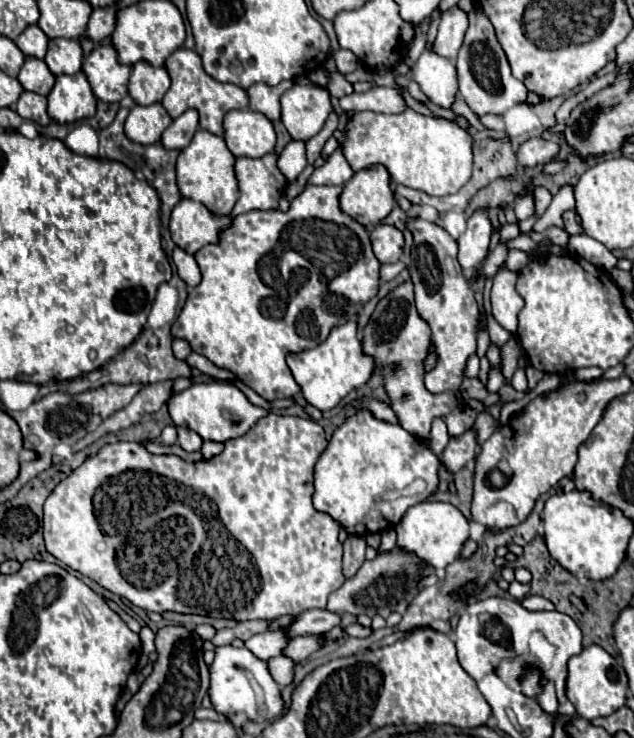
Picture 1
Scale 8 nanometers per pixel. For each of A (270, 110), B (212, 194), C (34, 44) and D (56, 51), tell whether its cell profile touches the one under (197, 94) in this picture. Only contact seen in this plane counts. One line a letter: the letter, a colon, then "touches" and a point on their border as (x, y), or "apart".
A: touches (248, 98)
B: touches (211, 132)
C: apart
D: apart

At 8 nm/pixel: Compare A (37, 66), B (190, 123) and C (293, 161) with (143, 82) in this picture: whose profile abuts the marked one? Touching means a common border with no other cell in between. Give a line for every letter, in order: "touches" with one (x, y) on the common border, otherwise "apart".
A: apart
B: apart
C: apart

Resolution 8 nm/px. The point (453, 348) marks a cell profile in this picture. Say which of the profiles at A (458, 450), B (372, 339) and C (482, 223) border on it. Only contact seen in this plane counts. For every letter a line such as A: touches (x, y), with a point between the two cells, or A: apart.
A: apart
B: touches (417, 308)
C: touches (458, 259)

